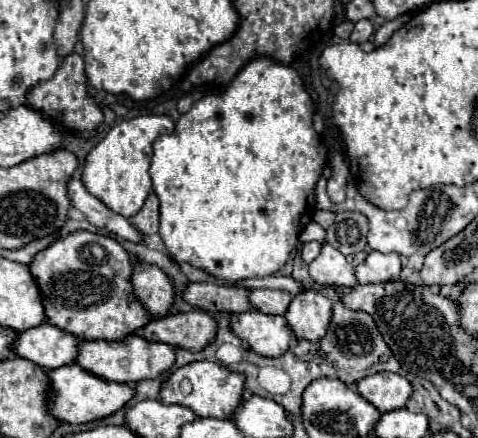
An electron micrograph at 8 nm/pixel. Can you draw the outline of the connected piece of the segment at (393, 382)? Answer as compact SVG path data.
M380 372L360 380L358 384L360 396L372 402L380 412L392 412L404 408L408 398L412 396L412 386L404 376L392 372Z

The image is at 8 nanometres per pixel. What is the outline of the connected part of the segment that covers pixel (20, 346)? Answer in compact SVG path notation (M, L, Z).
M44 322L42 326L20 332L14 342L14 352L44 370L54 370L74 364L78 358L78 346L80 340L76 336Z

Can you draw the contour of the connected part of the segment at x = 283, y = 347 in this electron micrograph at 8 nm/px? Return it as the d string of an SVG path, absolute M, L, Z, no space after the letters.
M264 312L232 314L232 332L248 342L248 346L260 356L278 358L288 350L292 340L292 328L284 316L270 316Z

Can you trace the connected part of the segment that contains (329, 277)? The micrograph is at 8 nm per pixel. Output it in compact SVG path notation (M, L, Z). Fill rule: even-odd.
M324 244L320 254L308 266L310 278L318 284L330 286L356 286L354 268L348 264L346 256L338 252L334 246Z

